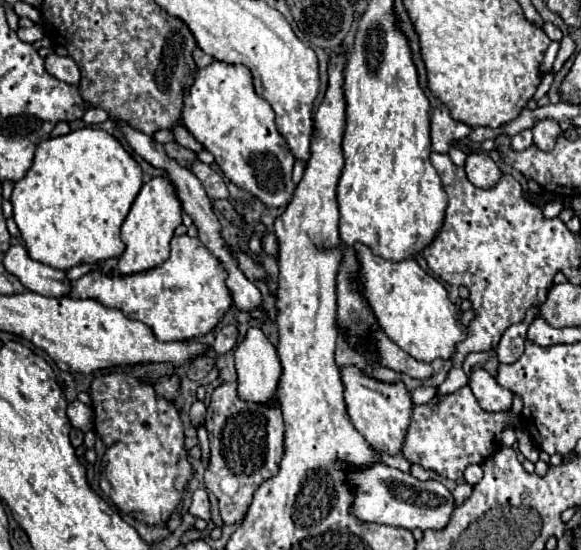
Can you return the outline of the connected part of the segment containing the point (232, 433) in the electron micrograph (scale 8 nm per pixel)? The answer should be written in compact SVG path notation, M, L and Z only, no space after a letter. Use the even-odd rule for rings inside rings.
M228 381L222 383L212 391L212 399L206 411L204 423L208 437L210 437L210 463L204 473L204 483L208 491L218 497L220 503L220 517L224 525L240 523L252 503L254 491L262 485L262 481L274 477L280 469L280 459L284 453L284 421L278 405L256 405L242 401L236 395L236 383ZM224 479L236 481L236 491L226 493L222 483Z

